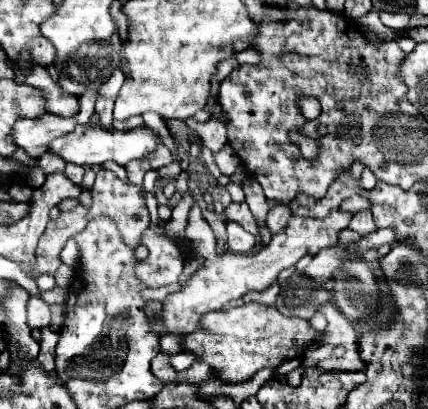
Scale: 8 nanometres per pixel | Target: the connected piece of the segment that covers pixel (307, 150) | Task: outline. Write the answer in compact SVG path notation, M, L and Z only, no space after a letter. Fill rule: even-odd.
M294 132L292 134L292 142L298 144L298 148L300 148L300 152L302 152L302 156L306 160L314 160L316 158L318 148L320 148L320 138L316 140L316 138L310 138L310 136L302 134L302 132Z

